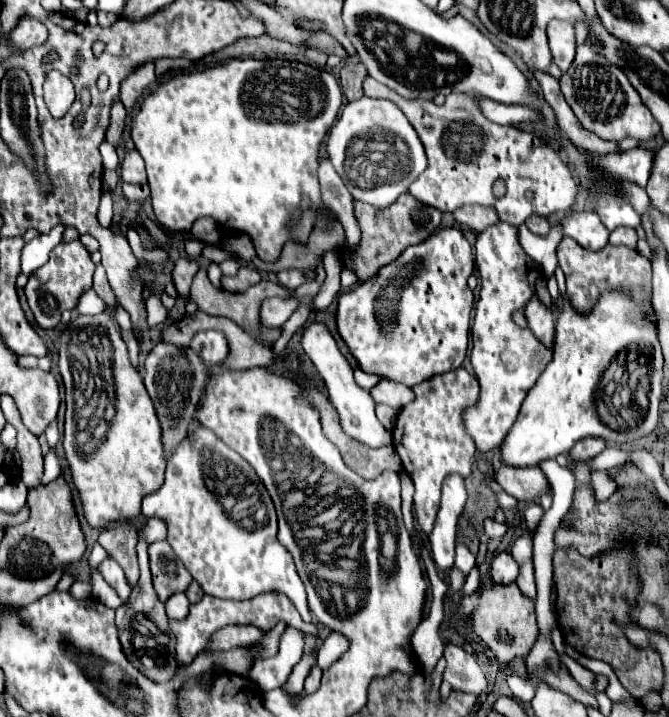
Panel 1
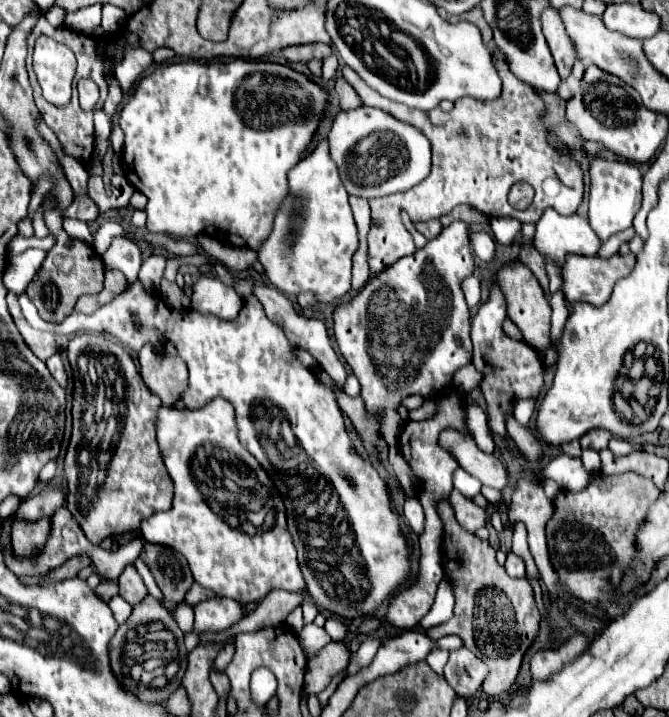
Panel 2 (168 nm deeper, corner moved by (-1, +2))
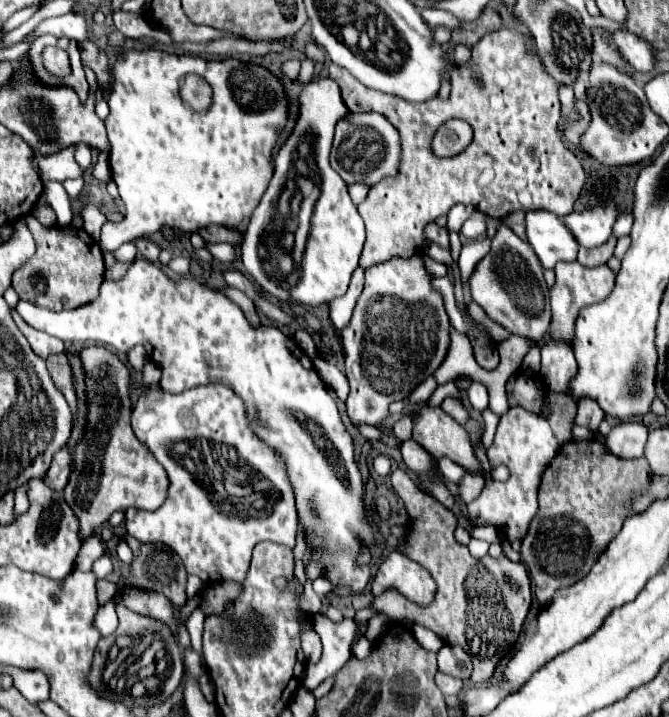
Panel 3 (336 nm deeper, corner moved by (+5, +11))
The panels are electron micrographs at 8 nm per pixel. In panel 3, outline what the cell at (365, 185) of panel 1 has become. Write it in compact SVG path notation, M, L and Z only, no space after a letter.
M368 112L366 126L356 126L350 120L350 116L342 118L336 124L330 164L346 184L362 182L374 186L384 176L394 176L398 172L398 162L400 162L400 136L398 130L384 116L376 112Z

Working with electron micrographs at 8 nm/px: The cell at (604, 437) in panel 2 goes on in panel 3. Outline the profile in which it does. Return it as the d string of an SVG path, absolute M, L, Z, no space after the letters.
M580 400L578 402L578 412L576 412L576 424L578 426L586 426L588 430L596 432L600 422L604 420L604 412L602 408L598 408L596 400Z

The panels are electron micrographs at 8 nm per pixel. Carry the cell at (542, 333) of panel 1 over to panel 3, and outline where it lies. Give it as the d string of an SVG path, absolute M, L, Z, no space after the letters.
M504 224L498 226L490 242L490 252L476 264L470 276L470 294L472 300L484 308L488 318L504 326L510 334L542 340L548 330L550 294L540 260L534 250Z

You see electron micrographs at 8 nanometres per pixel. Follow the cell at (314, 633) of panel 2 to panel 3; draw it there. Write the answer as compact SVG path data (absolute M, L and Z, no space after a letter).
M306 580L300 606L304 612L316 613L322 606L322 599L318 596L312 587L312 581Z

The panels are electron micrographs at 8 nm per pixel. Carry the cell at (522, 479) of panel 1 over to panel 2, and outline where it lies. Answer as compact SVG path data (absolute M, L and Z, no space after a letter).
M444 429L440 433L440 445L454 453L460 467L482 481L482 485L494 487L498 491L508 487L508 469L496 455L488 455L478 449L474 439L456 433L454 429Z

